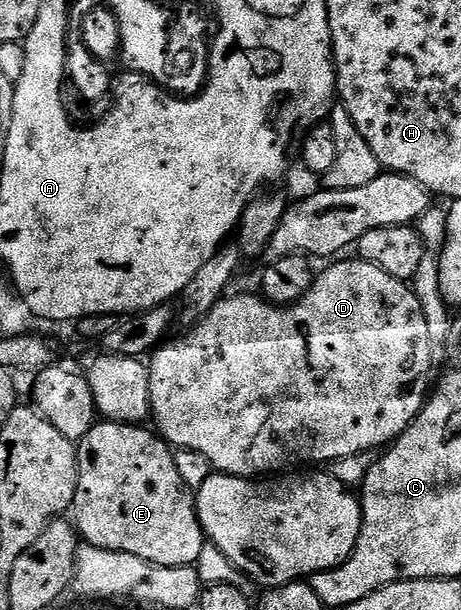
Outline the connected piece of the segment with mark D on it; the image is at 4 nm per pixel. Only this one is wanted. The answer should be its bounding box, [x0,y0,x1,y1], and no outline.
[148,260,432,479]

